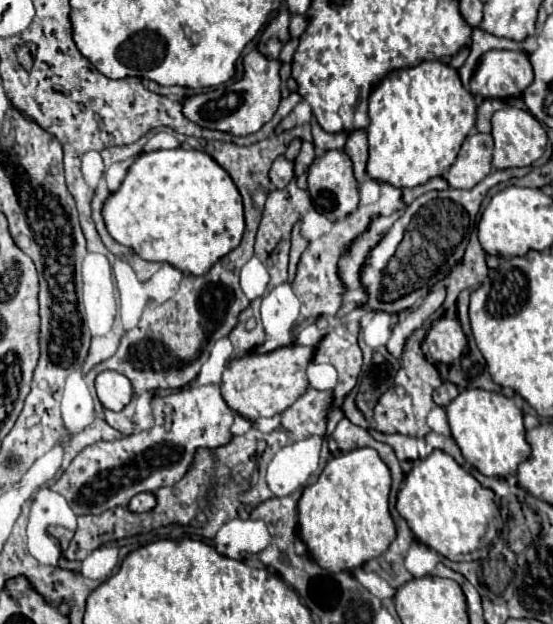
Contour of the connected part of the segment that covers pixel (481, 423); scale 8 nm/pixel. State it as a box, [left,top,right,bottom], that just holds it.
[447,388,531,476]

